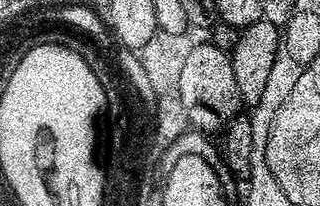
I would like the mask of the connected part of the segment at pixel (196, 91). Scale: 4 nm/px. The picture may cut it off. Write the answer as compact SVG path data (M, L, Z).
M210 43L199 45L189 51L181 70L181 79L177 96L187 112L187 120L196 130L222 130L228 123L236 120L238 109L241 109L237 79L233 76L231 54L221 51Z

